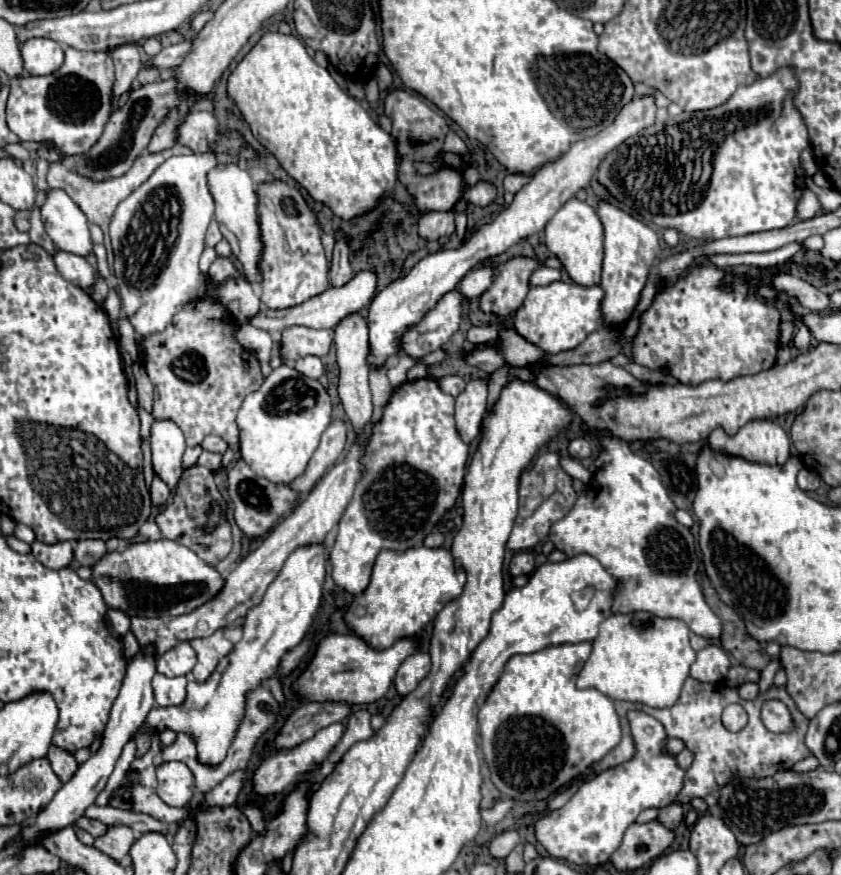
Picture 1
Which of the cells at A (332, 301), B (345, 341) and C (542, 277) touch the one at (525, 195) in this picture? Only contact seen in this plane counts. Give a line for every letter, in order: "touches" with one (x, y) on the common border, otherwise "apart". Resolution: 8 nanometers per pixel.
A: touches (372, 299)
B: touches (368, 343)
C: apart

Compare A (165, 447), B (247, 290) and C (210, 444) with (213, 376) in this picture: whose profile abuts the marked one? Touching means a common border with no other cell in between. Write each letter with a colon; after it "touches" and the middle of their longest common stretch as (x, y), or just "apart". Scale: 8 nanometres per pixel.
A: touches (177, 425)
B: touches (223, 305)
C: touches (218, 436)

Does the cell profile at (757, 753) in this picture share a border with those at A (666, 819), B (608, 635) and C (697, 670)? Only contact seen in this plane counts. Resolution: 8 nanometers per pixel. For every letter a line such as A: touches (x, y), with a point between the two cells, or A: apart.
A: touches (679, 803)
B: touches (667, 706)
C: touches (704, 681)

